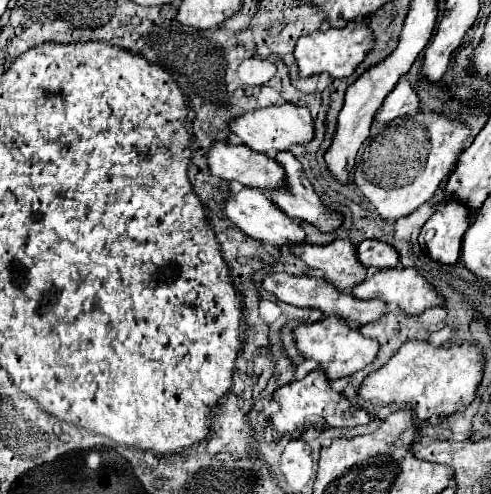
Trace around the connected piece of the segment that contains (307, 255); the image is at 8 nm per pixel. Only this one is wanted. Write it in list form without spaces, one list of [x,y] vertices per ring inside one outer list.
[[[337,239],[329,245],[297,245],[293,249],[311,269],[327,273],[327,281],[341,291],[351,291],[353,285],[365,279],[367,267],[359,263],[357,247],[349,239]]]

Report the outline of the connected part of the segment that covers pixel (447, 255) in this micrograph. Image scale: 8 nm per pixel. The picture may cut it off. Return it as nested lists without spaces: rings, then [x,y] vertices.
[[[445,199],[433,205],[433,215],[421,229],[419,245],[439,263],[455,263],[461,253],[461,237],[471,223],[471,213],[463,203]]]

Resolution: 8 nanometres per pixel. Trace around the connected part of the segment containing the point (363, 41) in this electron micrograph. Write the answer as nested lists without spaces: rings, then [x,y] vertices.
[[[351,21],[345,29],[329,29],[325,33],[317,31],[317,33],[301,37],[295,47],[295,61],[299,65],[301,77],[329,73],[331,77],[343,79],[343,77],[353,75],[353,71],[361,65],[361,61],[373,49],[373,45],[375,45],[373,31],[361,21]]]

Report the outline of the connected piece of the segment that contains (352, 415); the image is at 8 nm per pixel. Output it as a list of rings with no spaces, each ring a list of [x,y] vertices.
[[[321,369],[311,371],[301,381],[291,381],[283,385],[281,389],[275,391],[273,399],[281,405],[279,413],[271,415],[273,431],[279,433],[279,437],[287,437],[287,439],[293,437],[299,425],[327,429],[327,427],[357,427],[357,425],[367,425],[369,421],[373,421],[373,415],[369,415],[359,405],[353,405],[343,393],[333,391],[331,381],[325,377],[325,373],[321,373]]]

